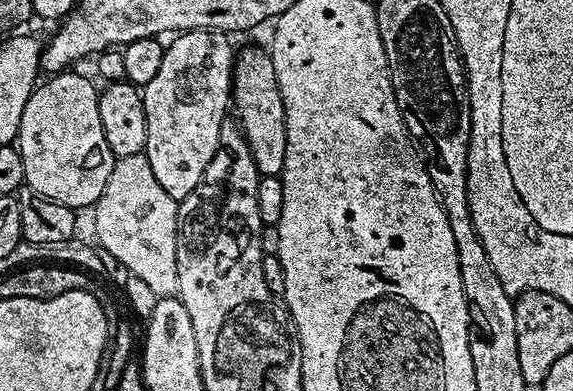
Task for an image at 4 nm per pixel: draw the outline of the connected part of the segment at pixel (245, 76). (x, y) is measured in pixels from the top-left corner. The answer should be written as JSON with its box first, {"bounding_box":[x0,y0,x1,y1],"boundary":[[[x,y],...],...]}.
{"bounding_box":[231,46,286,176],"boundary":[[[248,46],[237,53],[232,72],[231,105],[235,117],[244,129],[256,168],[264,176],[276,176],[284,168],[286,160],[286,112],[282,104],[282,92],[278,88],[278,76],[274,76],[272,55],[267,49]]]}

